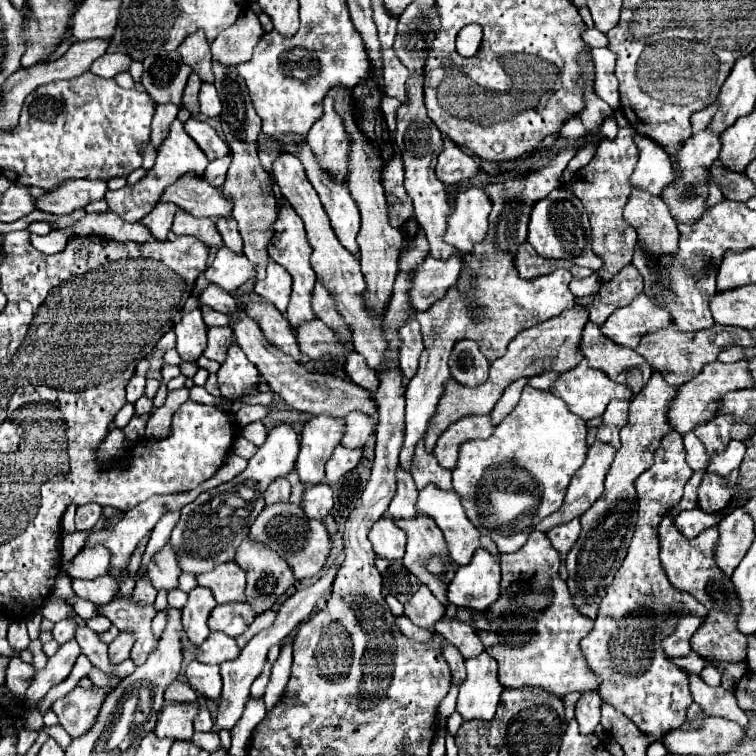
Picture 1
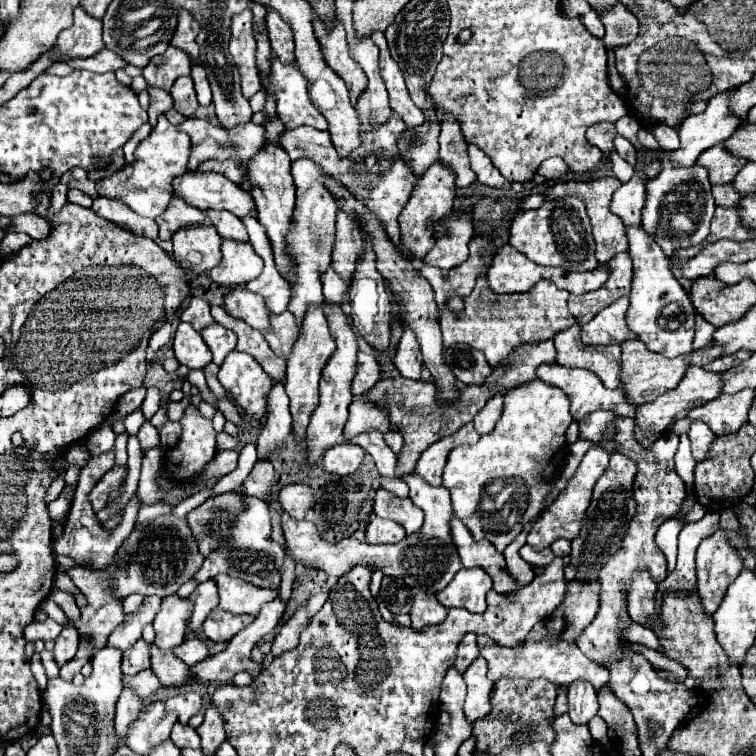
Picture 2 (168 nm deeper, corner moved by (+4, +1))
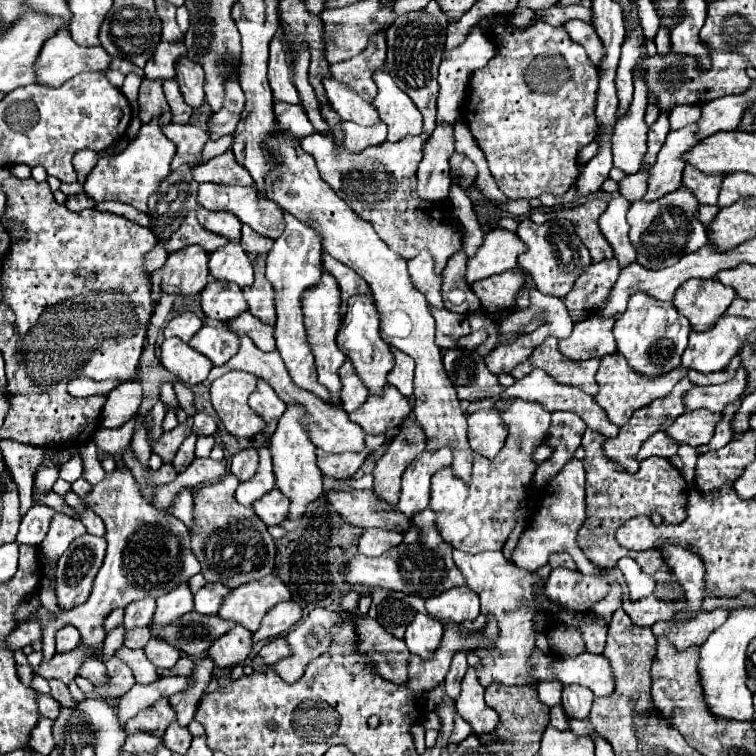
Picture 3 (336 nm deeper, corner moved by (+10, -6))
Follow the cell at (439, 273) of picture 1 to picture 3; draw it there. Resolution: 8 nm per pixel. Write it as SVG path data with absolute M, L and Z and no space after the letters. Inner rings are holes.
M494 229L486 233L476 255L470 257L466 263L466 283L472 285L494 273L512 269L514 265L518 265L516 257L524 251L526 247L516 233L504 229Z

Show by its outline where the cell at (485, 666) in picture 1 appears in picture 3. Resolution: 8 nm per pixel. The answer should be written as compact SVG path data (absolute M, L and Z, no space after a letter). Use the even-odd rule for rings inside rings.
M470 667L462 679L462 691L456 699L458 715L474 729L476 735L488 733L498 723L498 713L484 703L484 687L480 685L476 671Z

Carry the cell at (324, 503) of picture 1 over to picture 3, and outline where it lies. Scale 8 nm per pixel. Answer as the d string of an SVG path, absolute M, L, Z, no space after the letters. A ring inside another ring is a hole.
M276 487L254 503L256 515L266 525L282 525L288 519L288 509L290 509L290 499Z

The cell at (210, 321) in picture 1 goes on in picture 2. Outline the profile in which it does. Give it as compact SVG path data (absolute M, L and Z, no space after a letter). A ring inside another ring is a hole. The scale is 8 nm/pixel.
M192 298L192 300L190 300L190 304L188 304L188 308L182 312L180 320L192 324L192 328L198 330L198 332L214 322L214 318L212 318L212 314L210 314L210 304L204 302L204 300L200 300L200 298Z

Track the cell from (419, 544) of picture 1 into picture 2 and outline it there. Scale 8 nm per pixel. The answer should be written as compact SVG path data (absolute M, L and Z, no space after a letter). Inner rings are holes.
M378 488L374 494L374 514L398 522L404 526L406 534L416 532L424 522L424 512L418 506L414 506L408 498L398 498L384 488Z

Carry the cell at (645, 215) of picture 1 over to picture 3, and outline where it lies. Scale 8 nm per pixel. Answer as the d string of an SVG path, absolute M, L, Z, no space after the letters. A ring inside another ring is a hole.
M636 291L628 299L628 309L614 323L614 337L618 341L618 353L622 353L630 367L638 373L658 375L676 369L682 361L682 353L688 347L690 321L680 315L670 301L658 301L644 291Z

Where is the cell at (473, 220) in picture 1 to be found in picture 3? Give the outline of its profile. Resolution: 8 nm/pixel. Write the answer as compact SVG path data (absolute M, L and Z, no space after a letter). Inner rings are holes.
M420 251L414 259L408 261L408 273L414 279L416 289L426 295L426 301L434 307L444 307L442 299L442 273L434 271L434 259L428 251Z

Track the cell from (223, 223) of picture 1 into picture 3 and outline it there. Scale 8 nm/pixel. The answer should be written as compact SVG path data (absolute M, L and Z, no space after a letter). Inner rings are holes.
M198 207L196 215L198 215L200 225L204 225L204 229L226 237L232 243L240 241L242 223L234 215L230 215L230 213L210 213L208 209L202 209L202 207Z

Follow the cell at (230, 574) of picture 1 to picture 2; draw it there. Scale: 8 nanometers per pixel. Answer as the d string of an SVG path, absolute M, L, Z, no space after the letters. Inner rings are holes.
M220 574L214 578L220 590L218 608L232 614L250 614L256 616L262 604L274 600L280 592L276 590L260 590L240 578L230 578L228 574Z

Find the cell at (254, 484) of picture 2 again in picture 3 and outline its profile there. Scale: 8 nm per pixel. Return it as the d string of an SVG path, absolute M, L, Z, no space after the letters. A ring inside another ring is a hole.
M246 449L232 457L230 471L238 477L240 483L250 481L256 475L256 469L258 469L258 451L256 449Z

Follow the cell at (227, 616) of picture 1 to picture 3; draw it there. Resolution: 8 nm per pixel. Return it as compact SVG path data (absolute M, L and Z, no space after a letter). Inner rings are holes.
M234 625L228 633L220 635L212 647L208 649L210 659L218 667L234 667L242 665L252 649L252 633L242 625Z

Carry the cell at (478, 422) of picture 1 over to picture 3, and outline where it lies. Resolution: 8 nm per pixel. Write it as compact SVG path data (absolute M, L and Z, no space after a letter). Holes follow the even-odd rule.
M450 447L420 453L404 471L402 495L396 509L408 513L408 517L426 509L430 503L430 477L438 469L450 465L452 459L454 459L454 449Z

